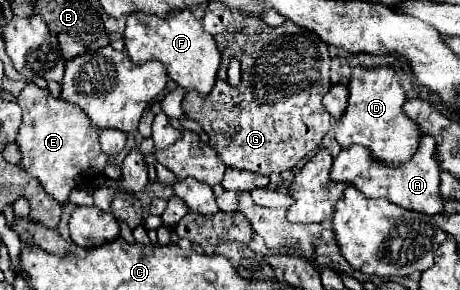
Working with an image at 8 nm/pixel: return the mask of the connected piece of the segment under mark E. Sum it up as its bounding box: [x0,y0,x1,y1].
[16,83,108,201]

